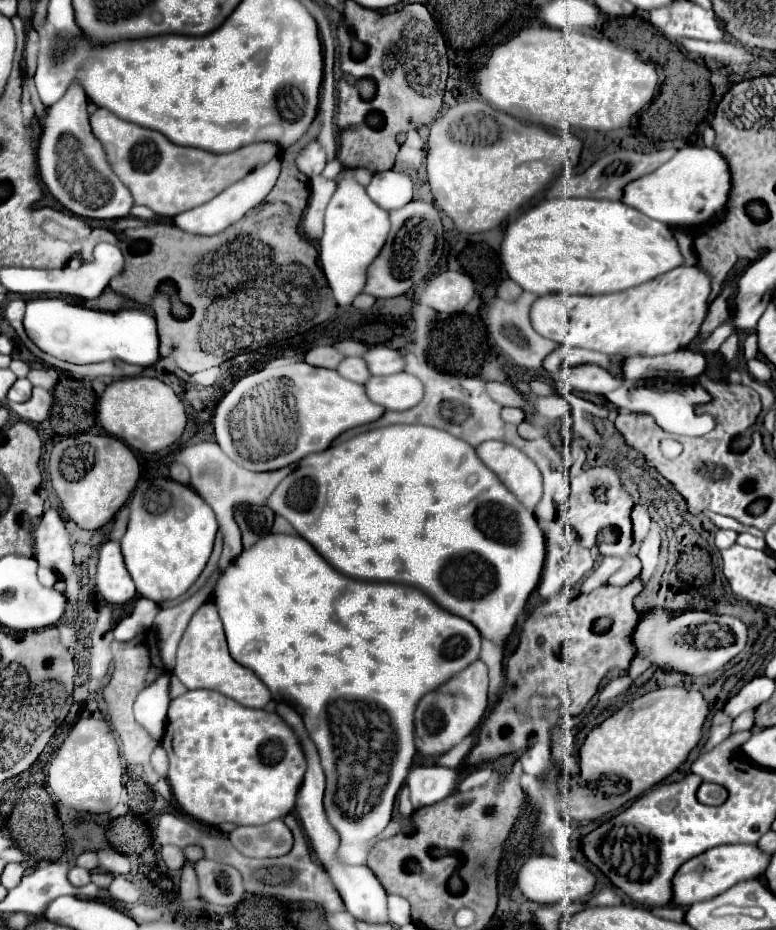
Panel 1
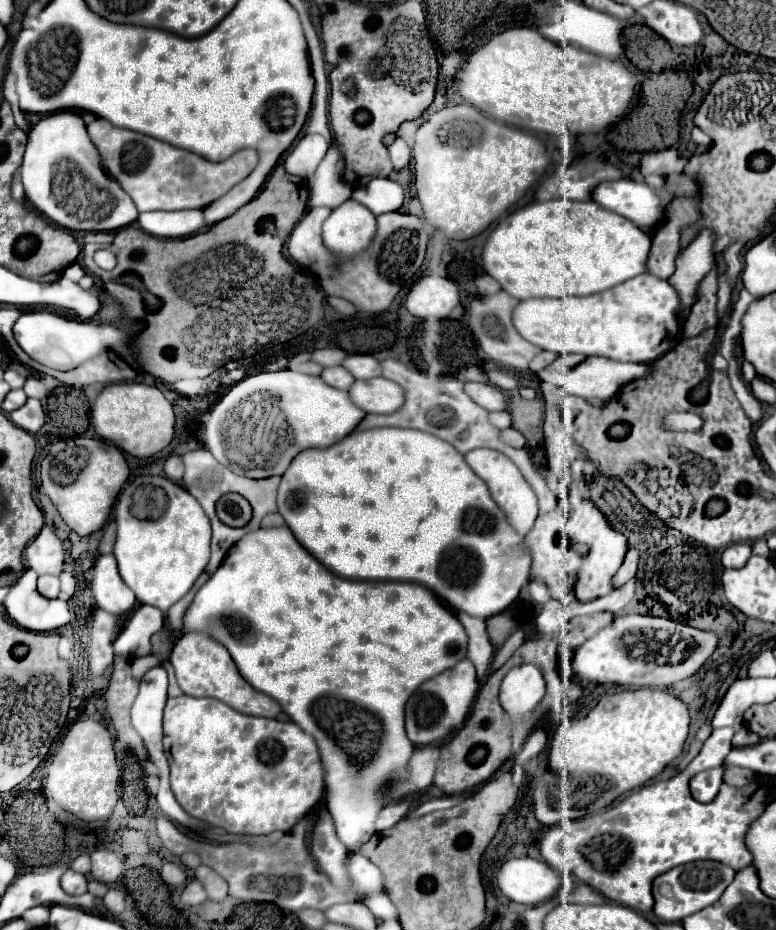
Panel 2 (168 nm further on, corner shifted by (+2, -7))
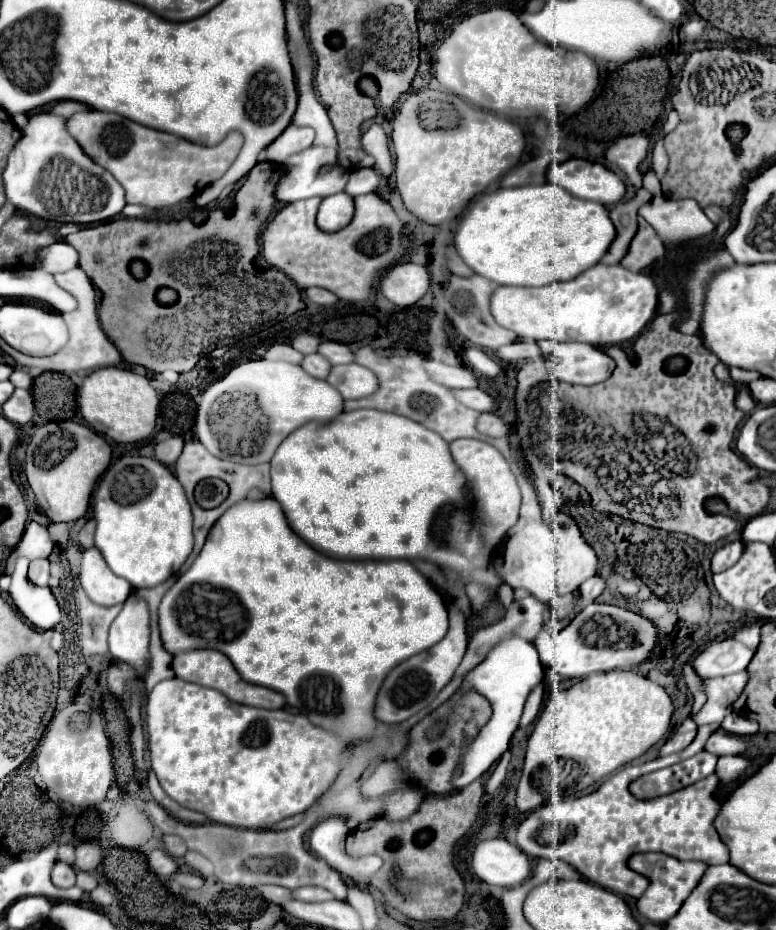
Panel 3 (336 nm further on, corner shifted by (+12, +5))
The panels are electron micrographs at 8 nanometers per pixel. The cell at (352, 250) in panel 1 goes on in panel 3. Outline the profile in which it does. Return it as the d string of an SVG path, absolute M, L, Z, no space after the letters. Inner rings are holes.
M340 192L322 200L316 224L324 232L338 232L340 228L348 226L352 218L354 218L354 198L348 196L346 192Z

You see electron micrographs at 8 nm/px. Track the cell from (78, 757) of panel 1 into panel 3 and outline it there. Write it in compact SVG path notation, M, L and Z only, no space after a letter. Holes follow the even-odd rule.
M68 704L64 710L60 710L52 722L48 724L44 738L36 750L36 764L42 782L64 802L70 802L72 806L96 806L106 798L108 786L114 780L114 766L112 766L112 754L110 754L110 742L102 726L102 718L98 712L94 712L86 704Z

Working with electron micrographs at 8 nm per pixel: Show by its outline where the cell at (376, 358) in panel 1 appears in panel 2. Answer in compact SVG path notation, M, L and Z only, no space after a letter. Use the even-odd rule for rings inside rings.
M348 354L342 362L342 366L356 378L356 380L368 380L380 376L382 368L380 362L370 354Z

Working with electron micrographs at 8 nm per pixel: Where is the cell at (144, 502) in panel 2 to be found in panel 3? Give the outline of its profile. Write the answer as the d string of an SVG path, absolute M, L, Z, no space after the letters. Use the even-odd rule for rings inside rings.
M124 456L112 464L100 478L92 496L92 514L96 520L96 548L100 548L112 572L128 580L136 590L154 588L166 582L186 562L194 548L192 510L182 484L158 460L142 456Z

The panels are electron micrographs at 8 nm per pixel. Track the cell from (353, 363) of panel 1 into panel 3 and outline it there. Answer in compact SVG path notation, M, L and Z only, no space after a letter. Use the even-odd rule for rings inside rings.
M308 354L304 360L302 360L302 366L304 366L304 370L306 372L310 372L312 376L316 376L316 378L328 378L328 374L330 374L330 370L332 370L332 364L324 358L324 356L320 356L320 354Z

